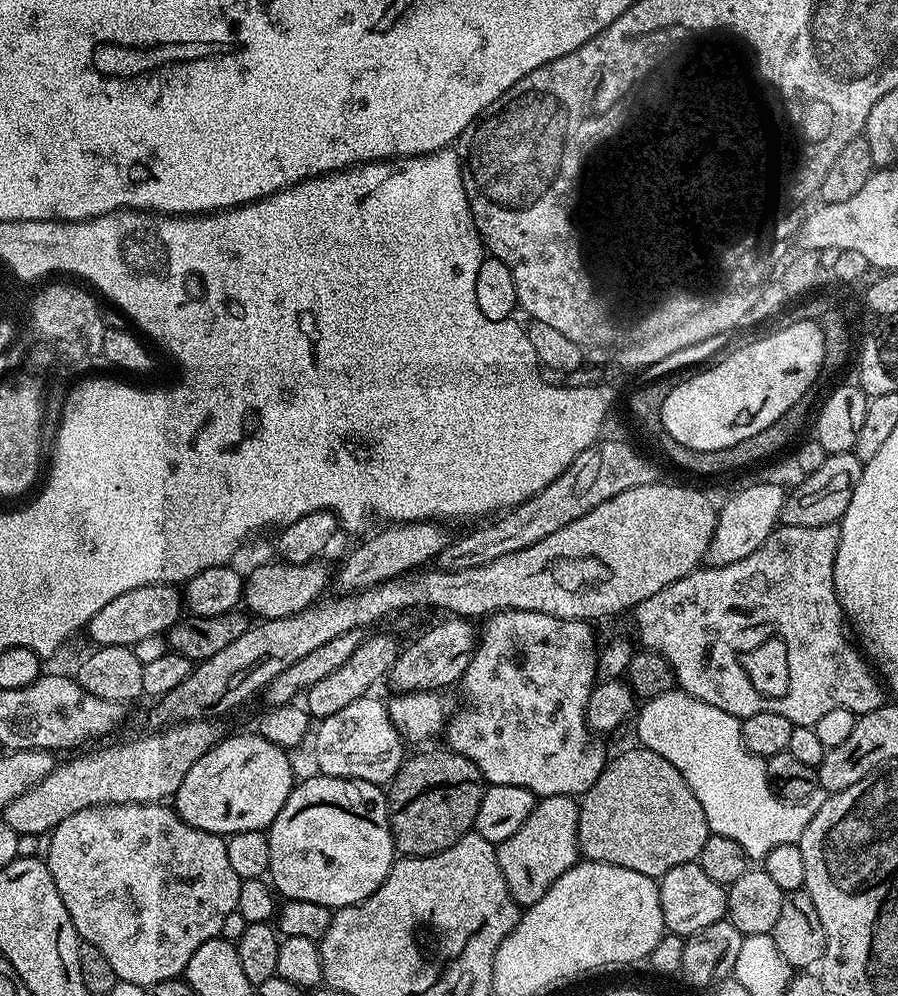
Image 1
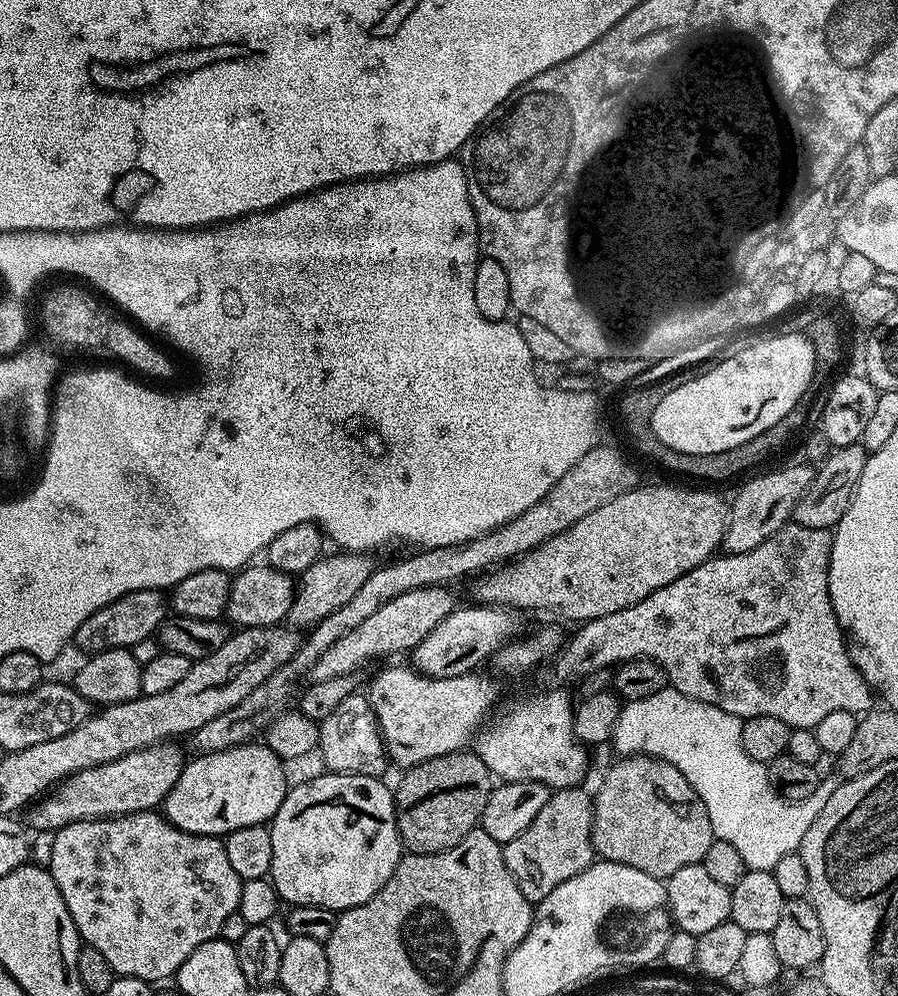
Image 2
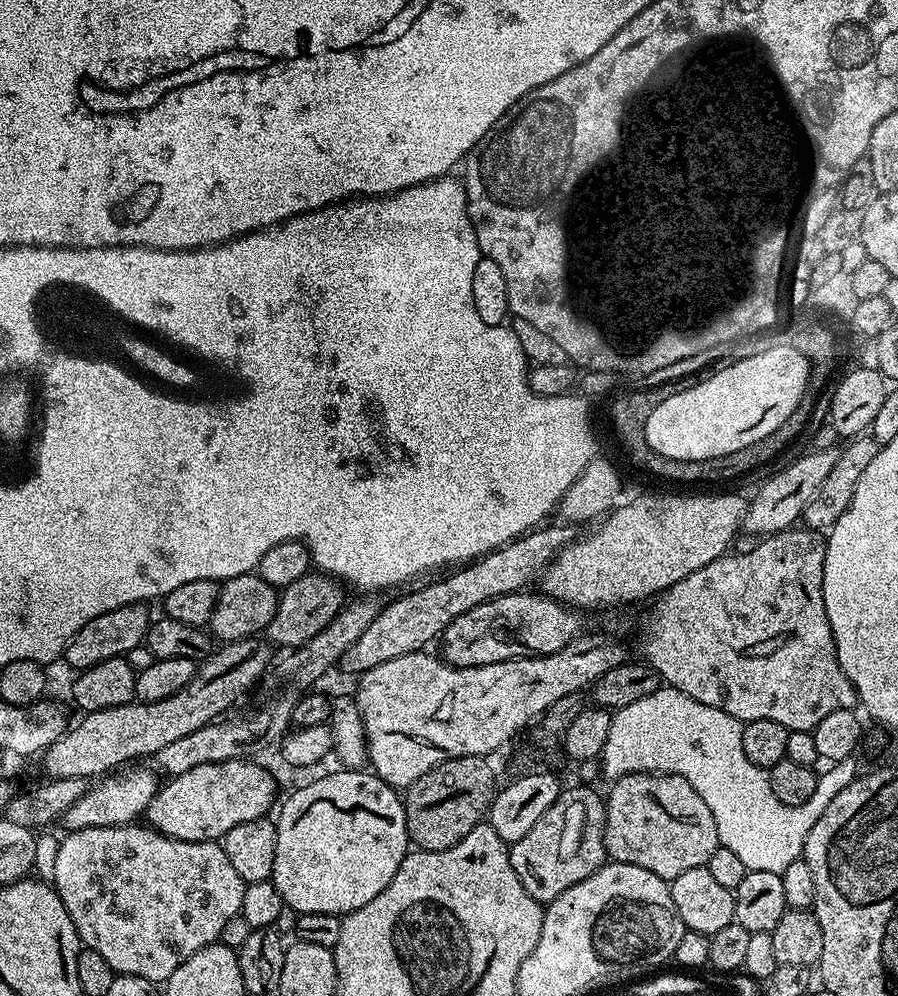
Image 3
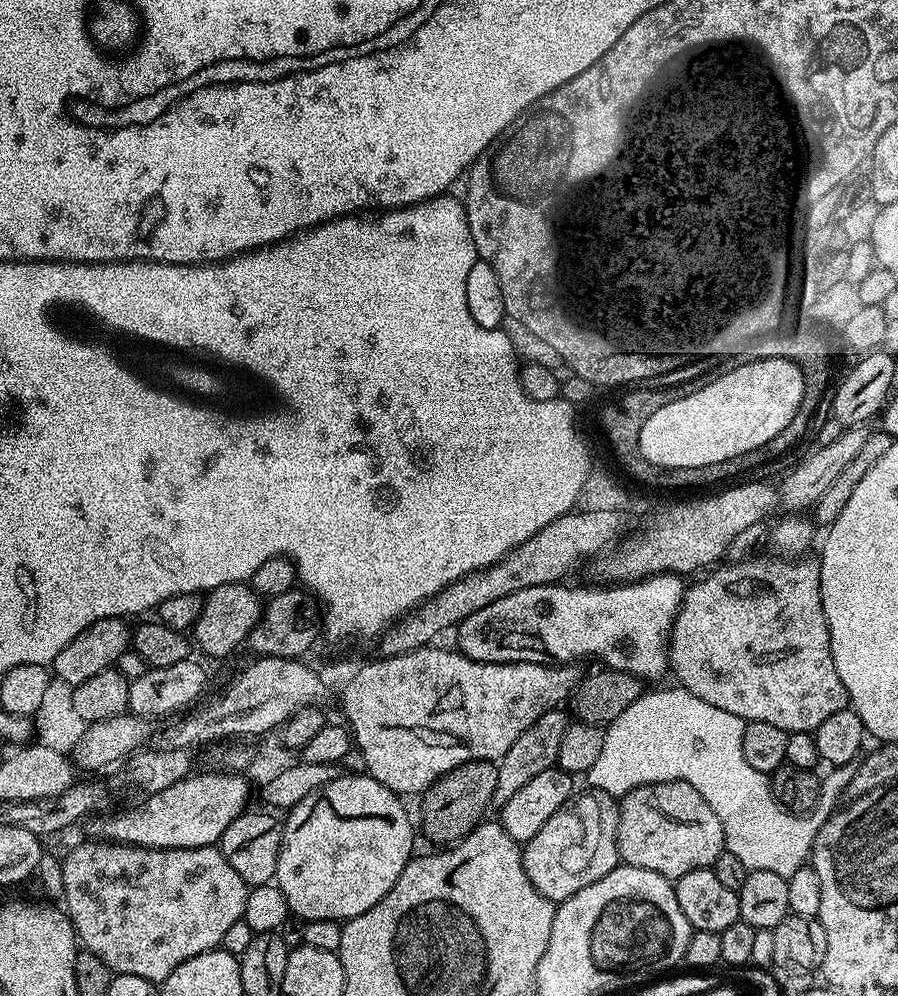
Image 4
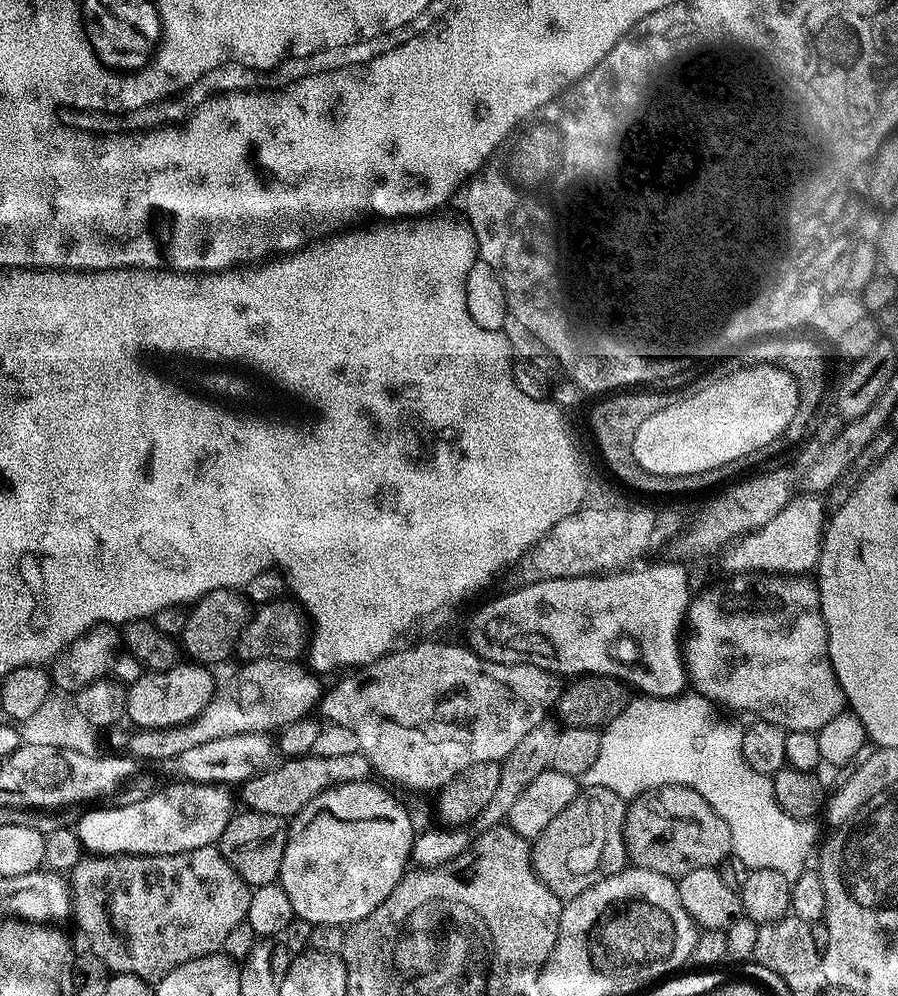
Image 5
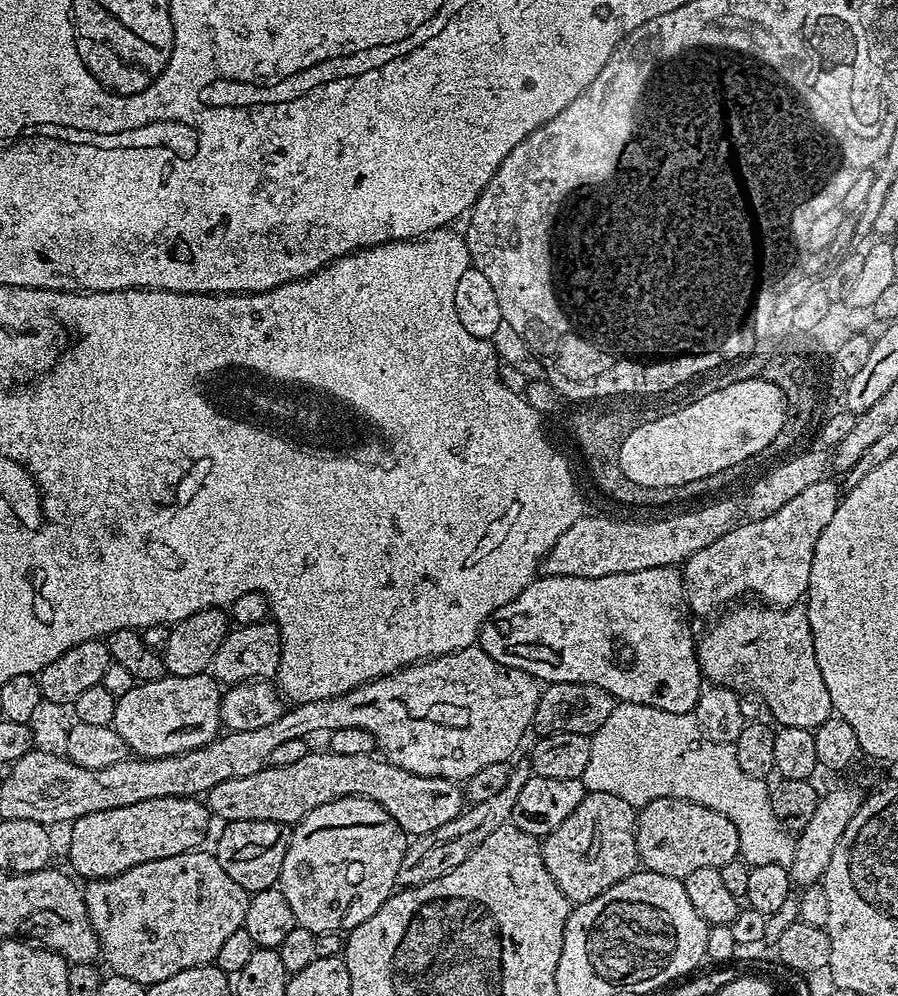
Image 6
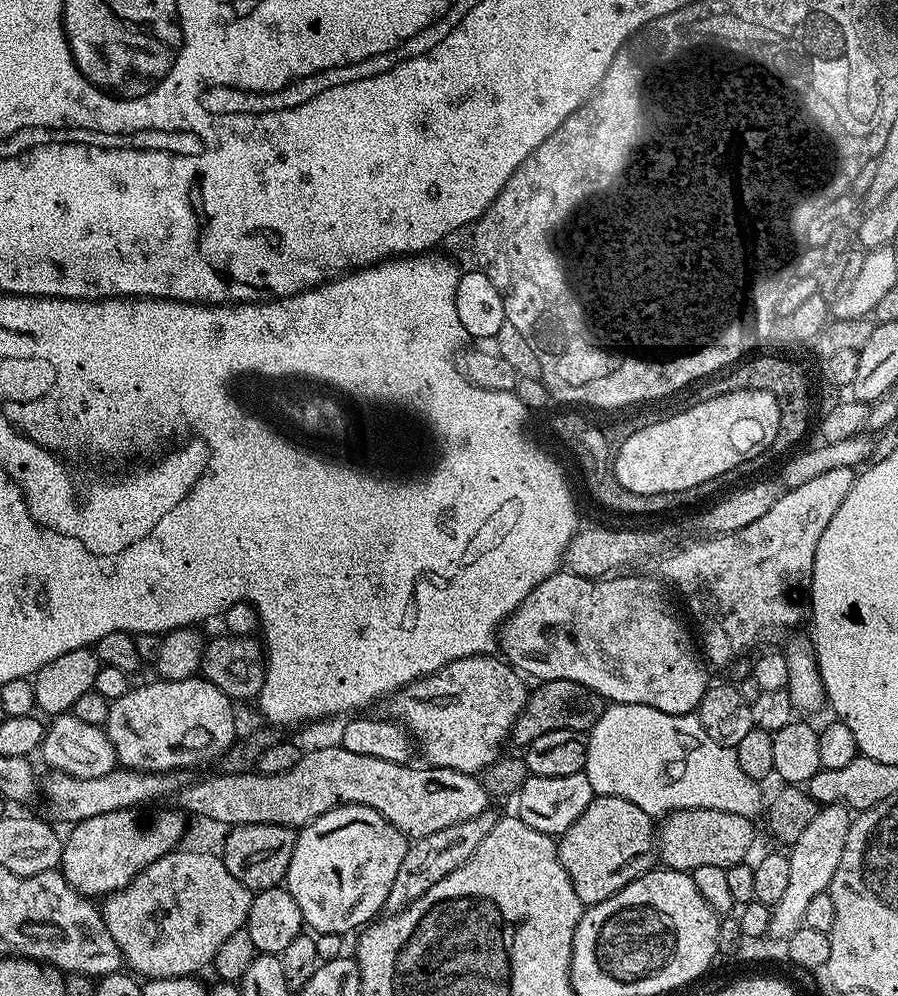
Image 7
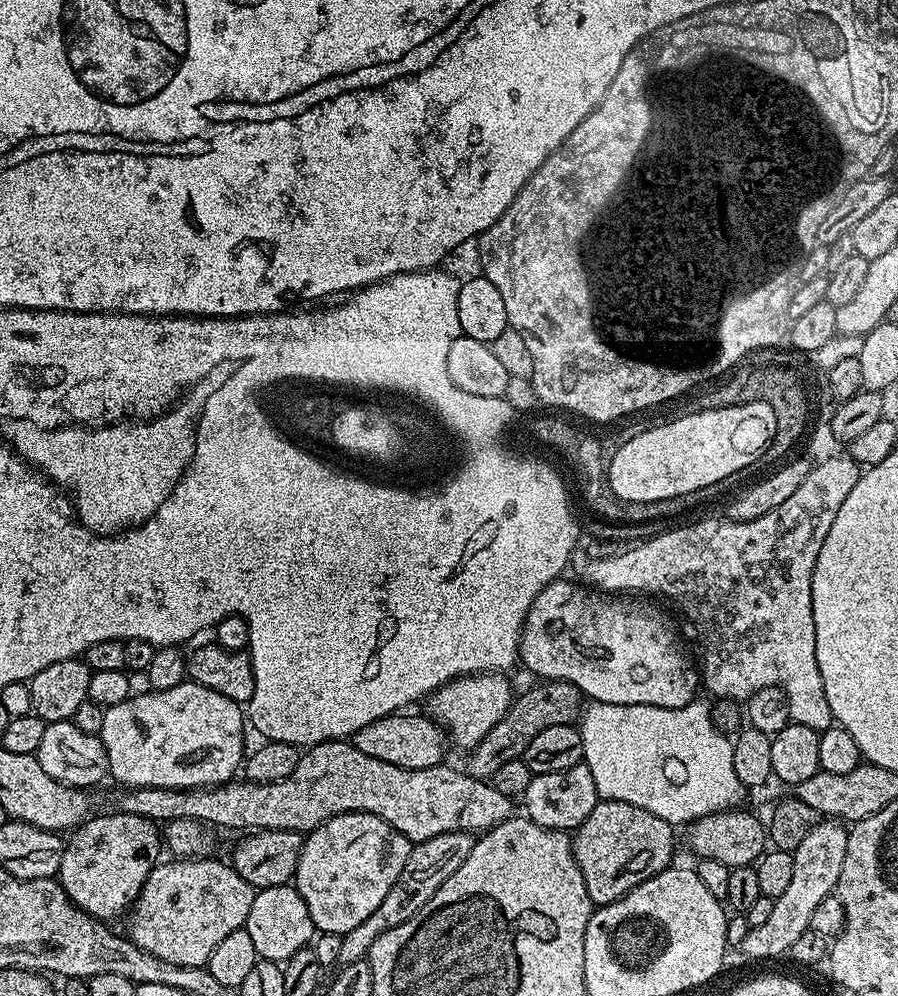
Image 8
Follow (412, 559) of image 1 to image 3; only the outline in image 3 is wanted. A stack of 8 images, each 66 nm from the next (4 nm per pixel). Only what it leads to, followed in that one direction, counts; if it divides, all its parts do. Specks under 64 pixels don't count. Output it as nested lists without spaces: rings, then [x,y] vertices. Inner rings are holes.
[[[316,570],[298,578],[298,582],[290,582],[290,586],[286,586],[279,593],[274,618],[270,618],[266,629],[267,643],[277,649],[280,647],[284,648],[282,650],[291,650],[309,642],[316,634],[326,629],[331,620],[344,608],[346,597],[344,598],[343,590],[345,591],[341,581]]]

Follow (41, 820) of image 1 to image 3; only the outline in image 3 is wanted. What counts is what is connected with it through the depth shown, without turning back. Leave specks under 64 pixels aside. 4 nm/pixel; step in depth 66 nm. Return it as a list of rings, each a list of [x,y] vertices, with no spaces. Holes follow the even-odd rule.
[[[128,766],[115,774],[97,779],[89,792],[84,792],[68,809],[63,809],[62,824],[68,832],[77,832],[83,828],[105,828],[139,821],[145,815],[162,783],[161,777],[151,767]]]

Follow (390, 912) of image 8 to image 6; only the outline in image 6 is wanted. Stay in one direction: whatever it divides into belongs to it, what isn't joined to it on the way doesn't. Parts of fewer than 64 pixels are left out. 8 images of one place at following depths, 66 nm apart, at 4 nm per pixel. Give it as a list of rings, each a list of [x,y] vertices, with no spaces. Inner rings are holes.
[[[527,763],[520,766],[519,764],[515,765],[510,778],[507,779],[506,786],[502,787],[501,793],[486,799],[483,803],[471,805],[450,822],[438,827],[437,830],[413,837],[409,841],[406,854],[403,855],[397,883],[401,887],[416,887],[460,866],[478,845],[481,845],[490,834],[494,834],[494,831],[498,830],[499,826],[511,821],[519,791],[522,790],[531,775],[531,767]]]

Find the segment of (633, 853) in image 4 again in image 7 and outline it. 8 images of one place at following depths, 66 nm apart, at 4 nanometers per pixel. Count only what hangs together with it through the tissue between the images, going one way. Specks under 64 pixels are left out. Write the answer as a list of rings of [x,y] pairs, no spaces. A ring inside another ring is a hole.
[[[678,808],[663,817],[656,828],[656,854],[665,868],[691,873],[698,866],[729,868],[749,859],[748,851],[756,840],[753,821],[742,814],[705,808]]]

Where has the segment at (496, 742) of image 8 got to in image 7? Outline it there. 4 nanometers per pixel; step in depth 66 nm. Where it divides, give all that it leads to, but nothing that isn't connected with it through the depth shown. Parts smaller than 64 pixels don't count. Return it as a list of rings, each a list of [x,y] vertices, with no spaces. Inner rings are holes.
[[[546,680],[537,683],[535,687],[529,691],[524,709],[520,711],[512,727],[511,743],[520,744],[519,746],[534,742],[534,738],[542,734],[550,734],[550,730],[574,730],[587,733],[598,722],[606,707],[604,697],[578,682]]]

